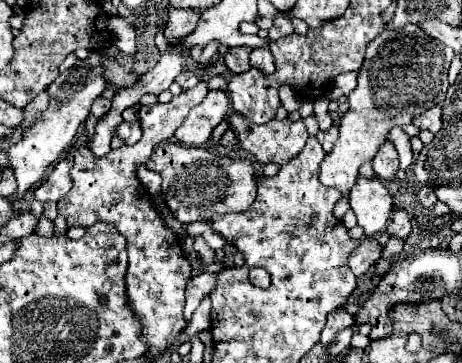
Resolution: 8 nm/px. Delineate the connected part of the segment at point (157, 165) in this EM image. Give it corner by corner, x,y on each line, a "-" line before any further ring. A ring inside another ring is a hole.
168,141
166,145
154,149
146,167
160,173
162,195
168,199
168,205
174,199
172,211
180,223
204,221
222,213
242,213
256,199
256,173
248,159
220,157
216,151
206,147
190,147

